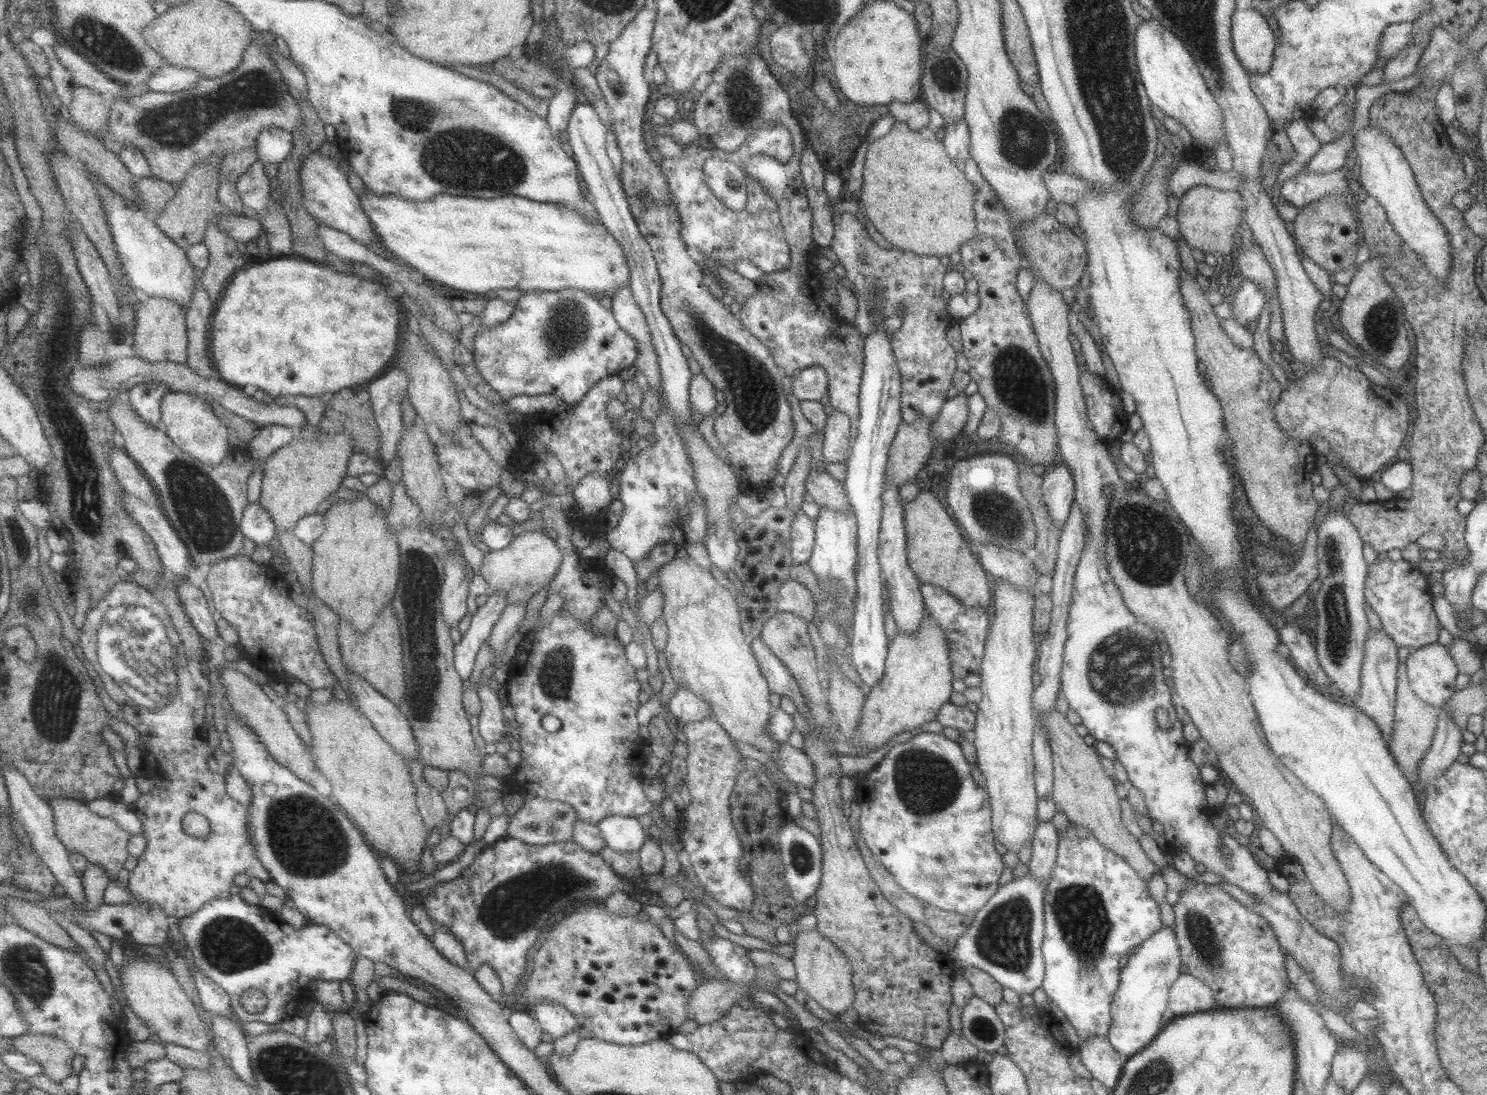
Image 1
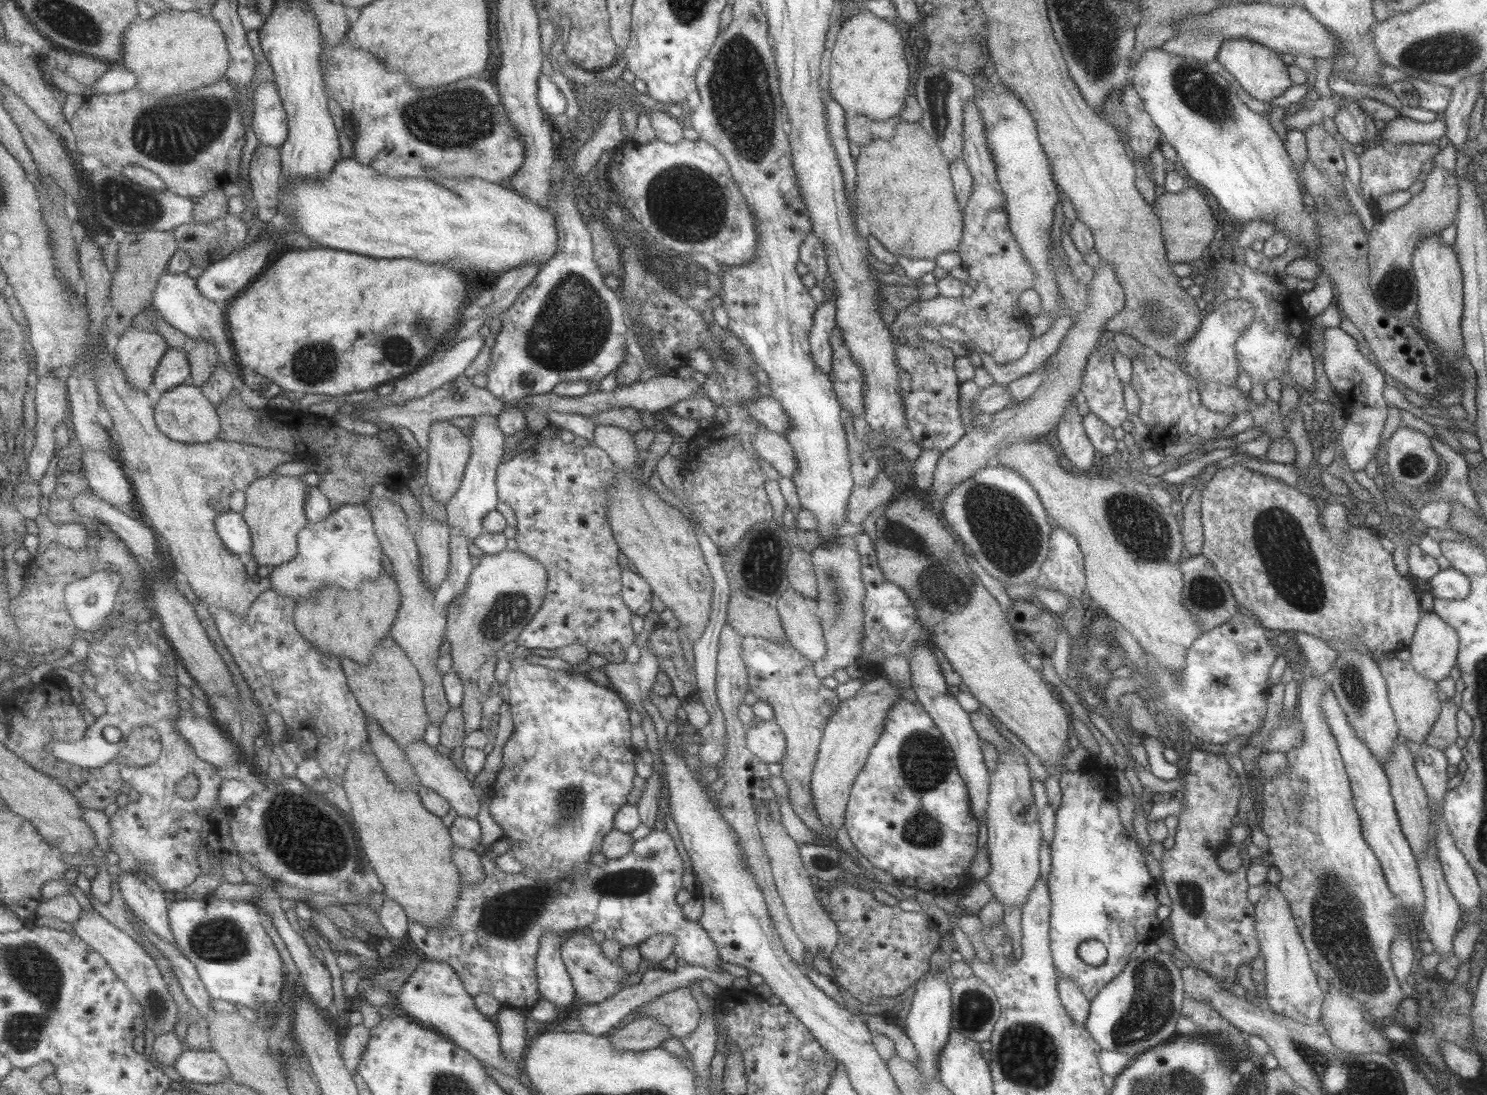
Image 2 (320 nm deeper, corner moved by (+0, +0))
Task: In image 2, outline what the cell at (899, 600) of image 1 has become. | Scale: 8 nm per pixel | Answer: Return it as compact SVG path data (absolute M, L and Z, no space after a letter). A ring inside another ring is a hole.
M918 642L912 650L909 662L911 689L916 695L917 700L928 712L933 724L941 731L945 741L949 744L950 750L954 756L954 763L958 770L958 775L965 783L969 806L974 819L984 820L988 807L989 781L990 776L987 768L983 765L983 757L980 750L980 738L975 733L969 713L965 712L955 701L955 697L947 693L947 683L943 680L943 675L939 670L935 657L930 653L928 644Z

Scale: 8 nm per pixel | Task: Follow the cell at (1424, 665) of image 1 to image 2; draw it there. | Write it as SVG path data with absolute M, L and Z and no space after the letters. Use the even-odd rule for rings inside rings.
M1425 612L1417 621L1411 644L1407 649L1410 652L1409 661L1415 672L1436 683L1438 680L1449 676L1449 670L1456 664L1458 634L1437 614Z

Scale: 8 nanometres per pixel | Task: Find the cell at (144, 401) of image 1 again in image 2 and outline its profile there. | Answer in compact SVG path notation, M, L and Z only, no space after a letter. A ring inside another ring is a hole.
M170 346L156 370L156 380L153 384L160 394L179 385L192 384L192 364L188 353L183 349Z

